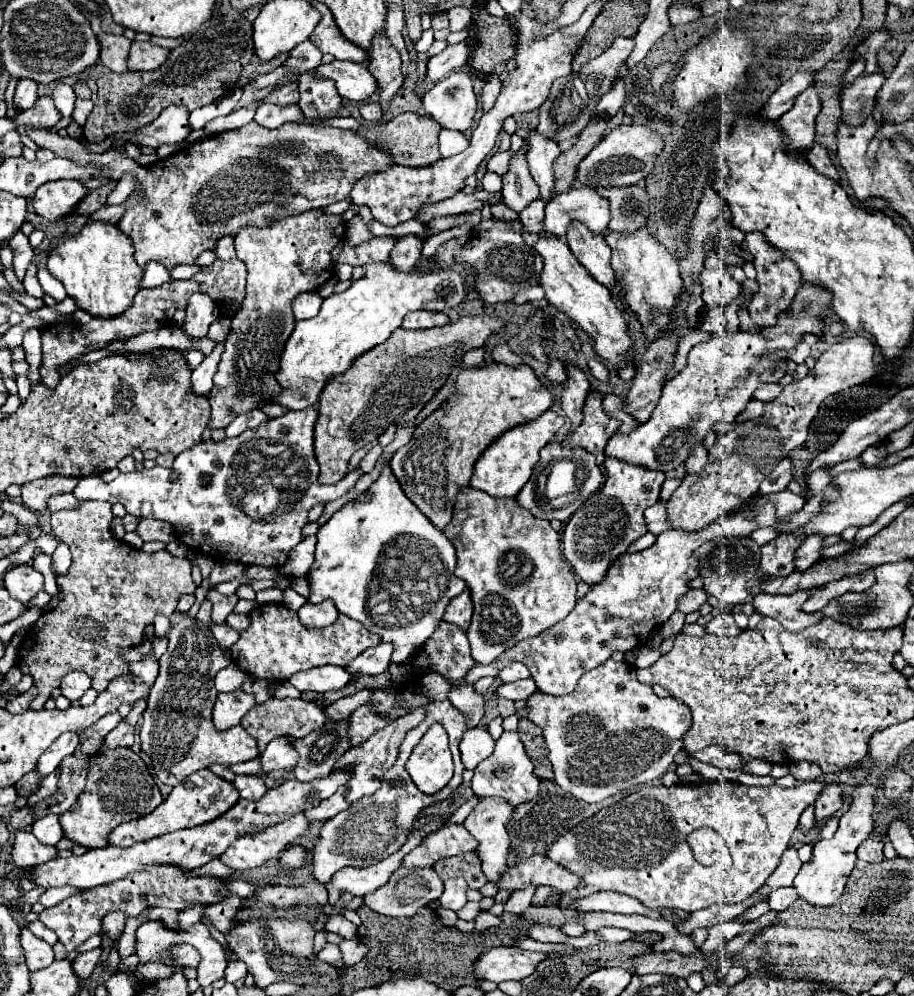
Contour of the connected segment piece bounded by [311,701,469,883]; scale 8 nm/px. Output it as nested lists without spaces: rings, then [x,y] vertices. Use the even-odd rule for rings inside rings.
[[[433,701],[431,707],[427,707],[425,721],[419,723],[415,729],[411,729],[407,733],[407,737],[403,741],[403,747],[399,751],[399,759],[397,759],[395,767],[391,771],[387,771],[387,775],[383,777],[383,783],[381,783],[379,791],[375,791],[375,795],[371,795],[367,799],[359,799],[359,803],[353,803],[347,811],[341,811],[339,815],[335,815],[333,819],[329,819],[323,825],[319,841],[311,849],[311,853],[313,853],[313,875],[319,883],[327,883],[335,871],[339,871],[347,865],[351,865],[351,867],[369,867],[369,865],[373,865],[377,861],[383,861],[385,857],[393,855],[407,841],[407,827],[411,827],[411,823],[415,823],[421,809],[431,805],[431,803],[449,799],[453,795],[453,789],[461,785],[461,771],[465,769],[463,763],[461,763],[461,757],[459,757],[459,741],[461,741],[461,737],[467,729],[469,729],[467,727],[467,715],[463,715],[449,701]],[[435,721],[441,723],[449,733],[449,749],[451,749],[453,761],[455,761],[455,775],[443,791],[429,797],[427,793],[417,789],[413,779],[409,779],[411,775],[405,771],[405,763],[409,761],[409,755],[415,749],[415,745],[423,739],[423,735],[427,733],[427,729]]]

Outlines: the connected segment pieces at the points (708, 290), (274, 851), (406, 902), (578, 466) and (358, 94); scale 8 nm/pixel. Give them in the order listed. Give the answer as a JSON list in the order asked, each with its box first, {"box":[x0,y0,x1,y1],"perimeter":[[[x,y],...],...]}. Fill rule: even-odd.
[{"box":[699,259,741,307],"perimeter":[[[717,259],[717,263],[715,261],[705,263],[703,271],[699,275],[699,281],[701,281],[701,287],[703,287],[701,297],[703,297],[705,305],[725,307],[741,289],[741,285],[729,275],[727,265],[721,259]]]},{"box":[219,813,311,871],"perimeter":[[[297,813],[295,817],[271,825],[261,833],[241,835],[229,845],[229,849],[219,857],[219,861],[231,867],[233,871],[247,871],[261,867],[269,859],[277,859],[279,853],[297,837],[305,835],[309,823],[311,821],[305,817],[305,813]]]},{"box":[363,867,443,917],"perimeter":[[[399,867],[389,881],[375,889],[373,893],[367,893],[363,897],[363,903],[367,907],[371,907],[373,911],[381,913],[381,915],[389,915],[389,917],[411,917],[415,915],[423,905],[437,901],[439,895],[443,893],[443,881],[439,879],[439,875],[435,873],[433,867],[421,867],[421,869],[407,869],[407,867]]]},{"box":[517,447,603,521],"perimeter":[[[573,447],[571,459],[553,459],[551,455],[549,457],[543,455],[543,459],[535,465],[535,471],[533,471],[531,479],[519,491],[517,497],[519,497],[519,503],[523,507],[527,507],[529,511],[533,511],[533,515],[537,515],[539,519],[567,521],[583,505],[583,501],[591,493],[595,493],[601,485],[603,485],[603,475],[601,475],[599,465],[595,463],[595,455]],[[553,469],[555,469],[555,475],[561,475],[561,477],[557,477],[557,479],[551,477]]]},{"box":[313,59,377,101],"perimeter":[[[335,59],[333,63],[327,63],[327,65],[321,63],[319,67],[315,67],[313,75],[317,79],[335,81],[339,95],[349,101],[365,101],[377,89],[375,77],[367,71],[365,63]]]}]

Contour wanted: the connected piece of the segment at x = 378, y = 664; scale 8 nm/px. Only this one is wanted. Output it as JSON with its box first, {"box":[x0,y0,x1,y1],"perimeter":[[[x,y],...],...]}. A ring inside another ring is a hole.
{"box":[347,643,395,675],"perimeter":[[[379,643],[375,647],[363,651],[363,655],[359,655],[359,659],[355,659],[355,663],[349,663],[347,671],[351,675],[355,675],[355,671],[359,671],[363,675],[379,675],[389,667],[393,649],[395,649],[393,643]]]}

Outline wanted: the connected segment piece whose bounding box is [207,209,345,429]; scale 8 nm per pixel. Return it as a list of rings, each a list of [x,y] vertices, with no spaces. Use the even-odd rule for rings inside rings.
[[[319,209],[305,211],[303,215],[293,215],[281,221],[275,221],[263,229],[249,227],[235,237],[235,251],[237,257],[247,265],[247,295],[241,303],[241,309],[231,317],[233,327],[225,341],[225,351],[221,355],[219,369],[215,373],[215,385],[209,393],[211,401],[211,417],[207,427],[209,429],[225,429],[231,419],[241,415],[243,411],[259,409],[271,403],[271,399],[283,393],[283,387],[277,383],[275,375],[279,371],[279,361],[285,349],[287,339],[293,333],[295,317],[291,311],[291,301],[305,291],[317,291],[329,277],[331,277],[331,255],[329,251],[345,239],[345,225],[341,215],[325,215]]]

